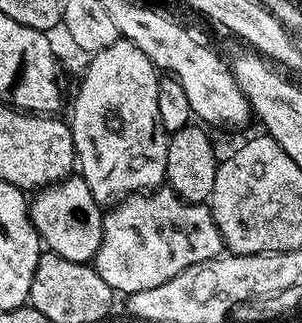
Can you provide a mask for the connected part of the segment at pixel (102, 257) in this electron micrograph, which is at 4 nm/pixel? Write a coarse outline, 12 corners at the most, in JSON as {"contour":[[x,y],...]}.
{"contour":[[207,203],[106,208],[93,266],[126,297],[222,256]]}

